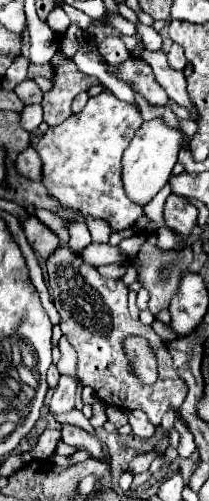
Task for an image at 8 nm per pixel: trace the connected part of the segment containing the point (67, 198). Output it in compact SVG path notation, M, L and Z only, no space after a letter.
M104 91L98 97L90 97L80 113L50 127L36 145L44 169L42 183L50 189L50 195L82 217L92 215L110 221L112 231L132 227L144 213L144 207L130 201L124 193L122 153L142 123L144 119L136 103L124 103L110 91Z

